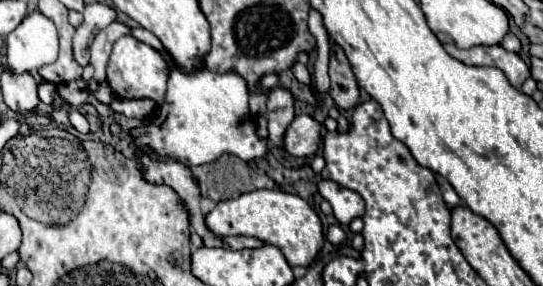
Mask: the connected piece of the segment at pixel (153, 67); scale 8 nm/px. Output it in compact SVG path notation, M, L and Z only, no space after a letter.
M131 34L121 36L113 44L113 52L111 52L109 62L107 62L107 84L111 86L113 96L117 100L151 98L157 104L161 104L165 100L167 78L169 78L169 66L167 66L167 62L163 60L163 56L155 48L139 42Z

